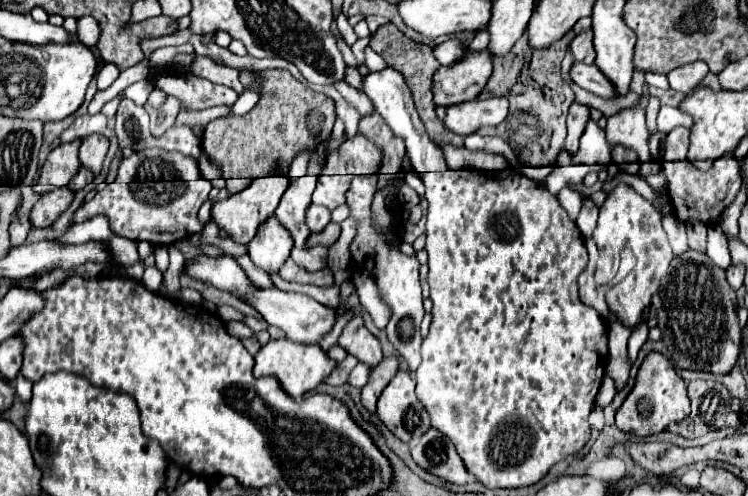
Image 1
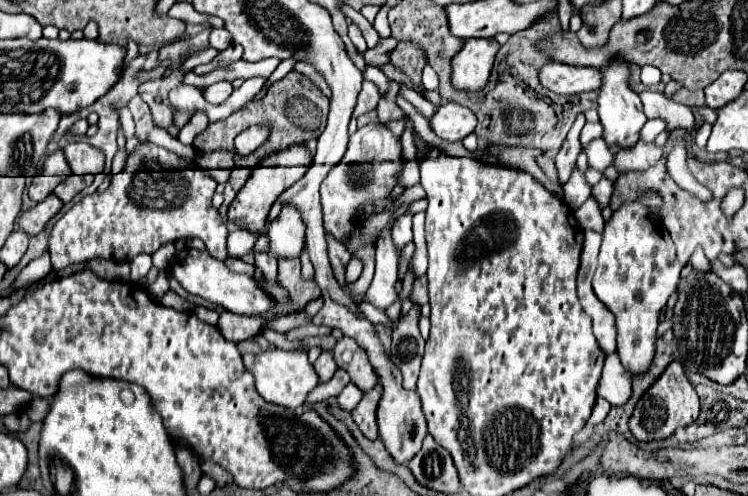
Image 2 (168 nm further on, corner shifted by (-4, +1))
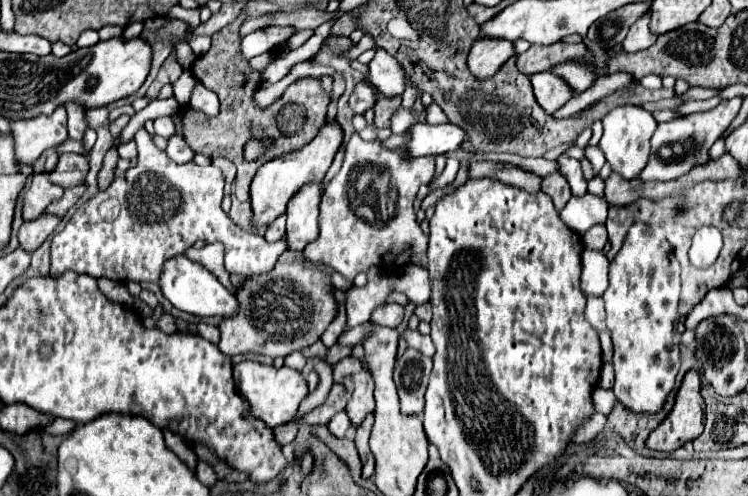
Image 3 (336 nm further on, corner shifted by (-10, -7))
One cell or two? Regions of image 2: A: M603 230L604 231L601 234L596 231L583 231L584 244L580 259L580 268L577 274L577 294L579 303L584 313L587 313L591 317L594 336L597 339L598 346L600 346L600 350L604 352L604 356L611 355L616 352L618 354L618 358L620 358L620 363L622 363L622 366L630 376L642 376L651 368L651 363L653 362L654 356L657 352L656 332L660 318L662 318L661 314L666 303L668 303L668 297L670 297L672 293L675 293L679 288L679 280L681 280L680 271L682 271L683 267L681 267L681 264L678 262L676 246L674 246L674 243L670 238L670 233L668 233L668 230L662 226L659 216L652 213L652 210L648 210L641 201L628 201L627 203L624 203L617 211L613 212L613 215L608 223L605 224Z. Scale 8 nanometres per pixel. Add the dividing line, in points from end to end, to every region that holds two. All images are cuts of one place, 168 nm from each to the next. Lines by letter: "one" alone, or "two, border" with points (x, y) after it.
A: two, border (602, 234), (591, 287), (595, 296), (614, 318), (616, 328), (615, 351)

